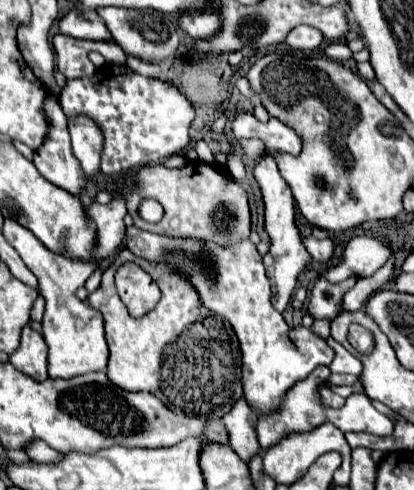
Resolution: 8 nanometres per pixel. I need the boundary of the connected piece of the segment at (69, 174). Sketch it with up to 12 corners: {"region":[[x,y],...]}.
{"region":[[45,103],[51,123],[35,151],[37,171],[57,187],[81,195],[85,177],[71,153],[67,117]]}

